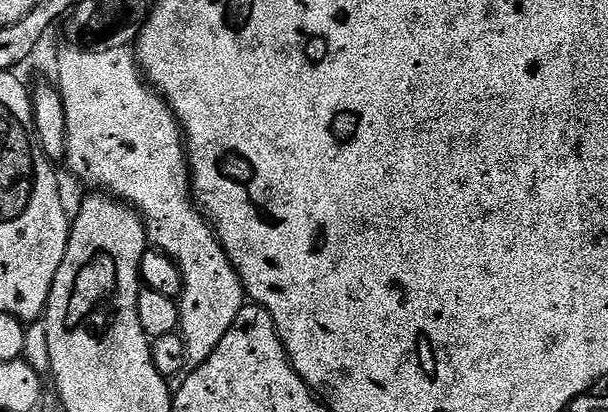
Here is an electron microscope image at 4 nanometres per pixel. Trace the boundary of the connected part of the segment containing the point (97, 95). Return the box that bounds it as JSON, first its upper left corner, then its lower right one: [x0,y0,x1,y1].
[57,45,245,366]

